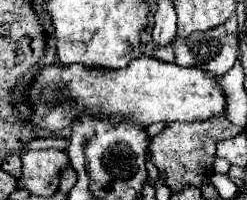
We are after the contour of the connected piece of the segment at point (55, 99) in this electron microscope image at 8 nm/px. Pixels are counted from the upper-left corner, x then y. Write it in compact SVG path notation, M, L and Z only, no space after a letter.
M140 56L128 64L128 68L120 72L104 72L96 68L80 68L80 66L46 66L38 78L32 82L32 88L28 90L30 108L34 112L34 124L40 128L48 128L50 132L60 132L62 128L70 126L74 118L84 112L92 110L94 114L114 116L114 118L130 118L138 124L154 124L154 122L194 122L194 120L208 120L214 116L222 116L226 112L226 94L222 86L212 78L208 72L200 68L188 68L178 64L168 64L152 56Z

